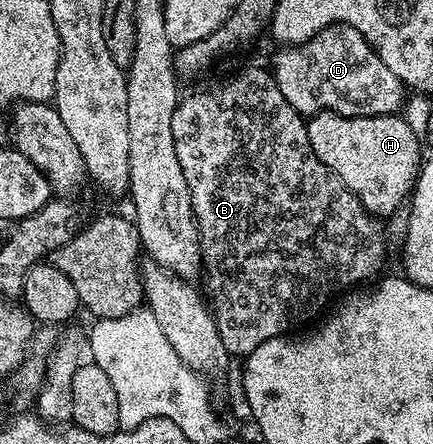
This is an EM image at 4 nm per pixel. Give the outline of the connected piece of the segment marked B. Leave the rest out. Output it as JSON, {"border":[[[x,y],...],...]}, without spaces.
{"border":[[[251,66],[248,70],[241,71],[236,78],[229,79],[224,86],[219,86],[208,94],[191,94],[188,98],[186,95],[173,112],[173,148],[177,148],[177,161],[181,164],[181,172],[185,174],[185,184],[189,186],[195,223],[199,229],[205,278],[207,274],[205,294],[209,299],[209,309],[211,315],[215,317],[221,344],[225,346],[228,354],[246,356],[261,348],[265,340],[284,337],[288,331],[295,328],[290,326],[295,326],[298,322],[310,323],[312,321],[310,318],[323,305],[326,307],[340,292],[358,287],[380,273],[378,270],[383,266],[383,257],[387,254],[387,246],[389,247],[380,219],[370,214],[361,204],[361,200],[357,200],[357,196],[349,192],[347,185],[328,166],[321,164],[321,160],[317,160],[309,144],[304,115],[298,114],[289,104],[289,100],[281,96],[281,88],[277,88],[277,80],[270,69],[262,70],[259,66]]]}

